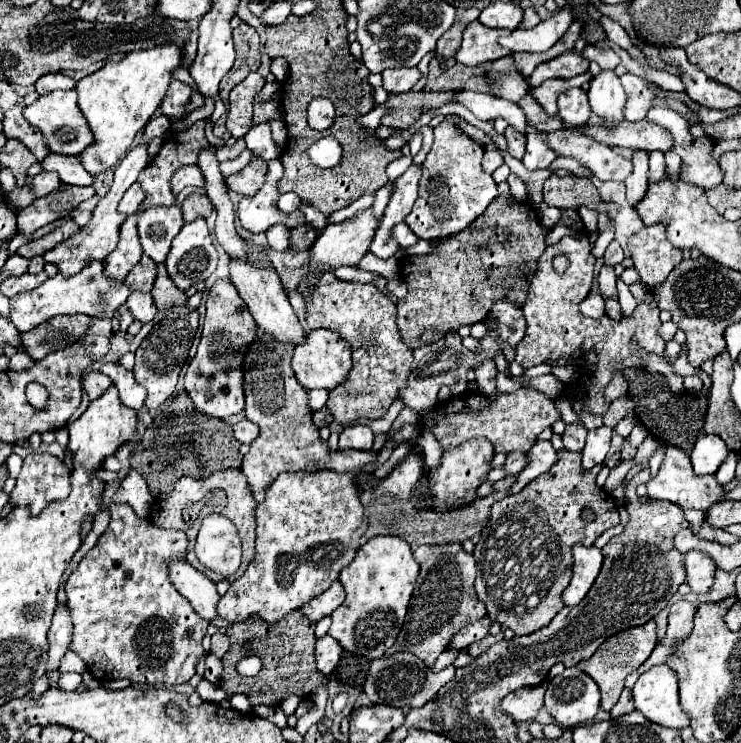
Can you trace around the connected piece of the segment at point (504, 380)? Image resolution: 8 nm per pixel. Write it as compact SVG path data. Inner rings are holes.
M498 373L496 375L496 389L500 391L500 393L512 393L512 391L516 391L520 385L516 385L514 381L510 381L510 377L506 377L504 373Z

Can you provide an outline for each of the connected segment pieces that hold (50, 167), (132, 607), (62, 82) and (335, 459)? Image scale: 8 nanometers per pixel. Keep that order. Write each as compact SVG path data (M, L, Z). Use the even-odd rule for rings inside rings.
M50 153L42 161L42 169L44 171L56 171L60 181L68 183L68 185L92 185L94 183L90 173L86 173L86 169L82 167L82 163L76 157Z
M114 505L110 515L108 529L86 553L66 583L74 623L70 649L84 659L88 671L98 681L130 679L138 685L186 683L196 673L196 663L204 655L202 637L208 629L208 621L192 609L166 575L166 561L184 559L186 535L176 529L158 529L150 519L138 519L128 505Z
M48 73L48 75L42 75L34 87L36 87L38 95L46 95L56 89L74 89L74 85L76 85L76 81L66 77L64 73Z
M256 327L256 339L248 345L244 355L244 397L246 419L260 427L260 435L250 443L250 451L242 459L242 473L246 475L250 493L266 491L280 473L332 469L338 473L356 473L374 465L380 451L344 449L328 453L328 445L320 441L318 429L312 427L312 413L306 413L306 389L296 381L290 367L294 345L280 343L270 333Z

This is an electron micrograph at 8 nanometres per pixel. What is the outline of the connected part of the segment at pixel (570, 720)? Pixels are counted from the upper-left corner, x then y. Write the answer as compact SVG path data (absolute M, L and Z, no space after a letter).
M570 667L550 679L544 707L560 727L578 727L594 719L600 707L600 689L592 677Z

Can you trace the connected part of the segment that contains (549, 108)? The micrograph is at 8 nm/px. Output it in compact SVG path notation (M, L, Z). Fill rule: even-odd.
M584 73L584 75L578 75L574 79L550 79L550 81L544 81L540 87L532 89L532 95L534 99L538 101L538 105L548 113L548 115L556 115L556 99L560 93L564 93L566 89L570 87L582 87L584 83L590 81L590 73Z

